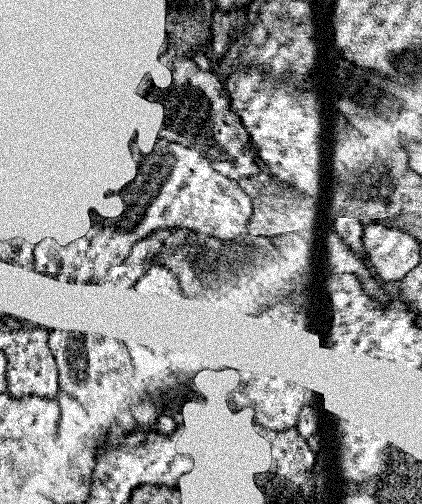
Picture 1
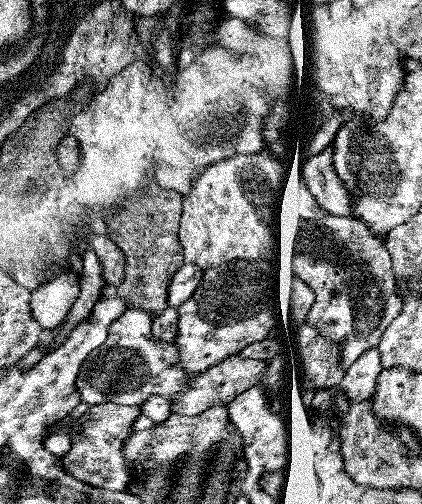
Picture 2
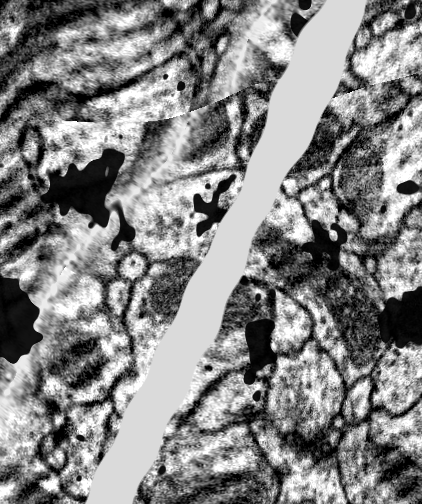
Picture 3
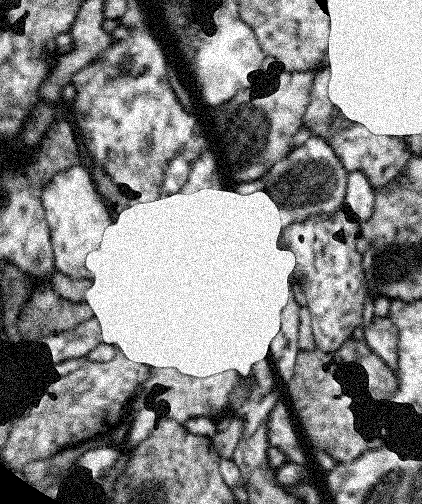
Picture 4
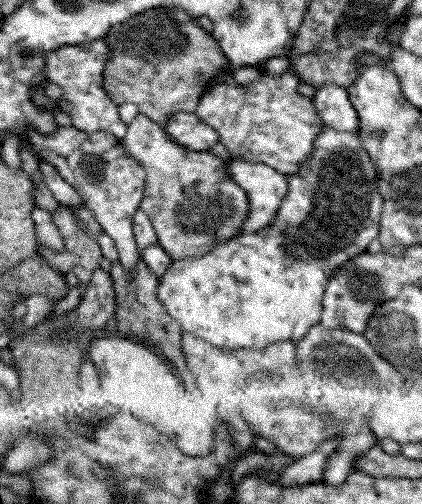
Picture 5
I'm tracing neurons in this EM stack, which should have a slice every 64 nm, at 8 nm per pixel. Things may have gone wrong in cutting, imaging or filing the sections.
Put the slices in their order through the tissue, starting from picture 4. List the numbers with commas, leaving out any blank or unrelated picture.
4, 5, 3, 2, 1

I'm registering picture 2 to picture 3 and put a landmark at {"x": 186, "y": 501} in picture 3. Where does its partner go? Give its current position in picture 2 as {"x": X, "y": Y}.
{"x": 175, "y": 478}

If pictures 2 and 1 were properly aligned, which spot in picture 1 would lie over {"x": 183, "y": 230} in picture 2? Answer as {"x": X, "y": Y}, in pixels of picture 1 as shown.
{"x": 244, "y": 207}

